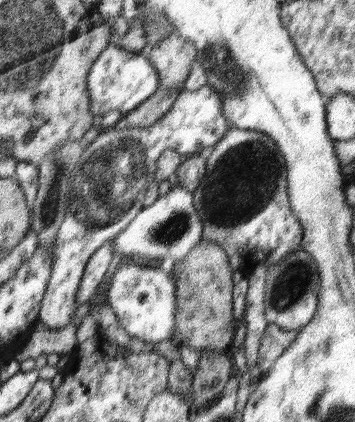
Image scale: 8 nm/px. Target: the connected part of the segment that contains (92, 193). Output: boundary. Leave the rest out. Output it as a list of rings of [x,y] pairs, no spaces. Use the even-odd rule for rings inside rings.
[[[209,83],[193,92],[183,90],[174,100],[168,114],[165,114],[151,127],[127,127],[119,130],[109,128],[101,132],[94,141],[85,145],[69,178],[68,193],[64,200],[66,213],[54,242],[52,276],[35,326],[63,330],[67,324],[72,322],[78,307],[77,289],[89,258],[102,244],[108,240],[114,240],[118,234],[121,234],[142,209],[146,190],[156,175],[158,158],[165,150],[173,149],[188,157],[199,154],[207,146],[215,146],[224,137],[229,122],[221,114],[221,103],[220,94]]]

